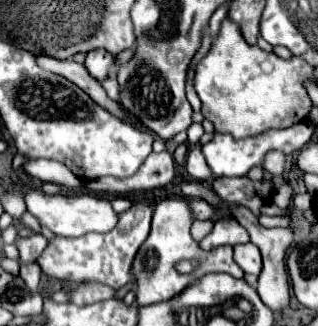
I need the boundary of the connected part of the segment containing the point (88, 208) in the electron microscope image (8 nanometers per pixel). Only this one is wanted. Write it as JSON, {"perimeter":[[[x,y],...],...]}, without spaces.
{"perimeter":[[[31,189],[25,195],[25,203],[27,203],[27,211],[31,211],[41,225],[47,225],[53,233],[63,237],[81,237],[87,233],[109,233],[119,221],[119,215],[113,211],[111,201],[105,197],[45,195],[39,189]]]}

